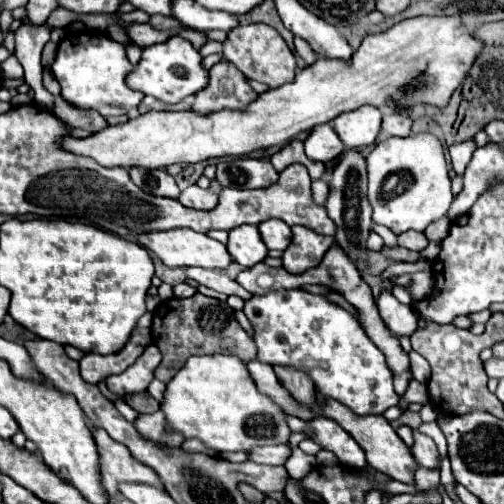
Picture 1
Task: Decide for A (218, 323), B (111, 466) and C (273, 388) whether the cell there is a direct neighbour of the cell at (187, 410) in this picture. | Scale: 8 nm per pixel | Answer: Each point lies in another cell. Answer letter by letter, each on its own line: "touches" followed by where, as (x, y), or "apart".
A: touches (206, 354)
B: apart
C: touches (262, 393)

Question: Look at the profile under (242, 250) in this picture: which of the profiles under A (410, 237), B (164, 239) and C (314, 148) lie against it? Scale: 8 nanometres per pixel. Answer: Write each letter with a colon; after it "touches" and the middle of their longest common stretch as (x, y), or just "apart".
A: apart
B: touches (229, 252)
C: apart

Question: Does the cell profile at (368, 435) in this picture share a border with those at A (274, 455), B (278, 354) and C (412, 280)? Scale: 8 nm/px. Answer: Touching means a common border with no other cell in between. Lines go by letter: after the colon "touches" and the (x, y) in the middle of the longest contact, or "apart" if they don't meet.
A: apart
B: touches (349, 408)
C: apart

